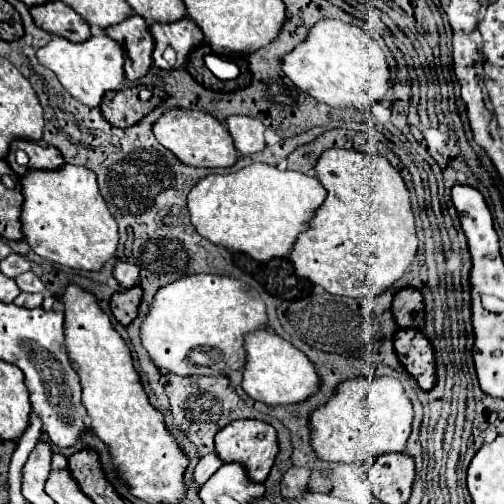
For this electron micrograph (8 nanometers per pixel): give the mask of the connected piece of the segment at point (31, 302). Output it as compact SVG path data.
M19 293L13 303L19 307L33 309L33 307L39 307L41 301L43 301L43 293Z

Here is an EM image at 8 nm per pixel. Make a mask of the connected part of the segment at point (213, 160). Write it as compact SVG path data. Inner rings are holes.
M169 109L153 123L153 135L169 151L173 151L179 161L193 167L231 167L237 161L237 151L233 147L231 135L225 125L203 111L191 109Z

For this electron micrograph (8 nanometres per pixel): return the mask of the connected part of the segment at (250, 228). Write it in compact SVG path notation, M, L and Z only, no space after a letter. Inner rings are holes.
M251 163L235 173L213 173L199 179L187 197L187 207L193 227L211 243L251 255L255 261L269 261L289 256L303 223L325 197L327 191L315 177L289 169L281 171L267 163Z

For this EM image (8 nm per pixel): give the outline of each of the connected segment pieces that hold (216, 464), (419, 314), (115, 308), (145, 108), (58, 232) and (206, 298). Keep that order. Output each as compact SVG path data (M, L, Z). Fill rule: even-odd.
M209 453L207 457L203 457L203 459L197 463L195 471L193 471L193 481L195 481L195 485L201 489L201 487L207 483L207 479L209 479L221 465L223 465L223 461L219 461L217 453Z
M413 287L399 289L393 295L391 313L393 313L393 319L399 327L421 329L423 327L423 297L421 297L421 291L417 291Z
M129 287L125 291L119 291L111 297L111 313L121 325L129 325L131 319L137 315L137 307L141 301L141 287Z
M131 87L125 91L123 89L107 91L103 95L99 109L113 127L131 127L143 115L153 111L159 105L161 97L165 97L165 93L159 89L157 89L157 97L149 97L149 99L139 99L139 87Z
M29 139L11 141L7 163L17 175L21 175L19 179L25 201L19 219L23 225L23 239L29 243L29 247L37 255L55 261L59 265L83 271L99 271L103 263L115 255L119 235L117 235L117 223L111 217L107 203L99 193L95 173L81 165L69 165L69 163L63 165L59 149ZM17 149L23 149L29 155L27 167L21 167L15 161Z
M201 273L181 277L169 285L163 285L155 293L153 303L149 305L149 311L141 323L139 337L153 365L163 373L191 377L191 375L215 375L219 371L225 371L227 375L229 371L243 369L245 365L243 335L255 329L263 329L265 323L267 323L265 303L253 289L231 277Z

